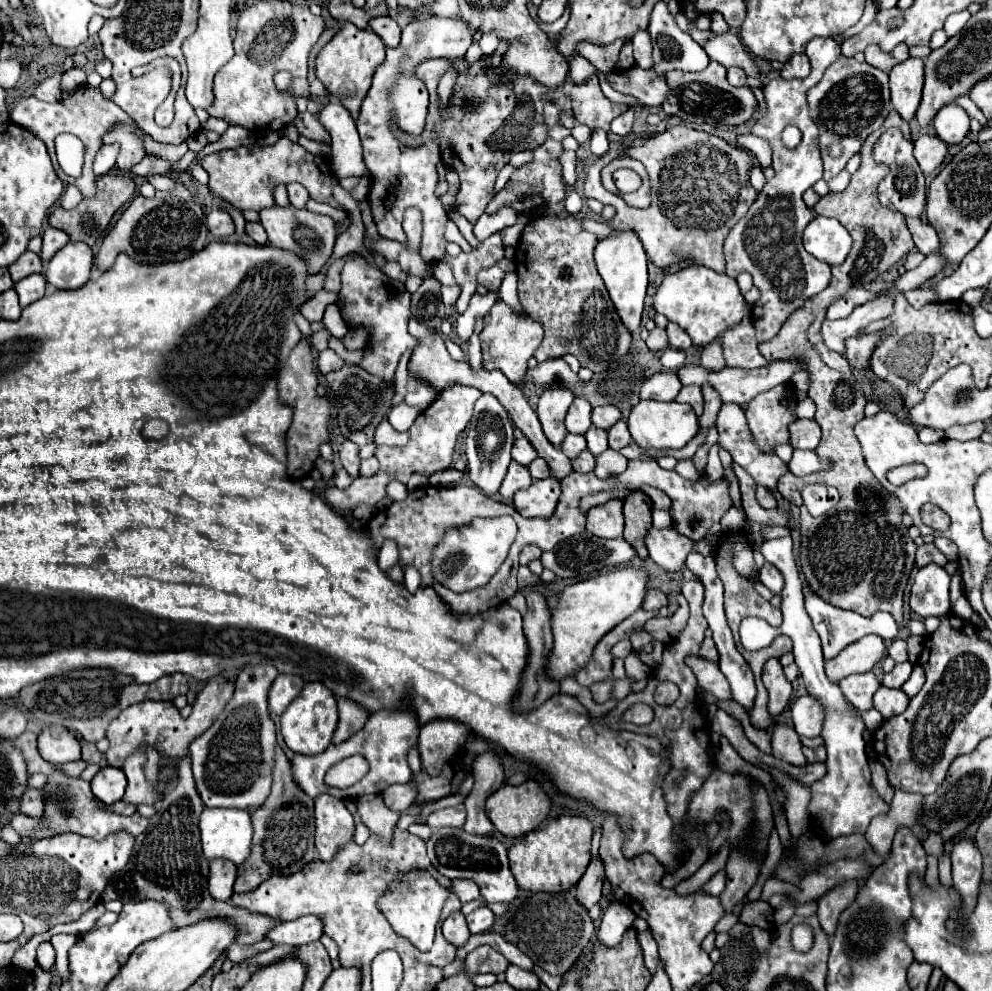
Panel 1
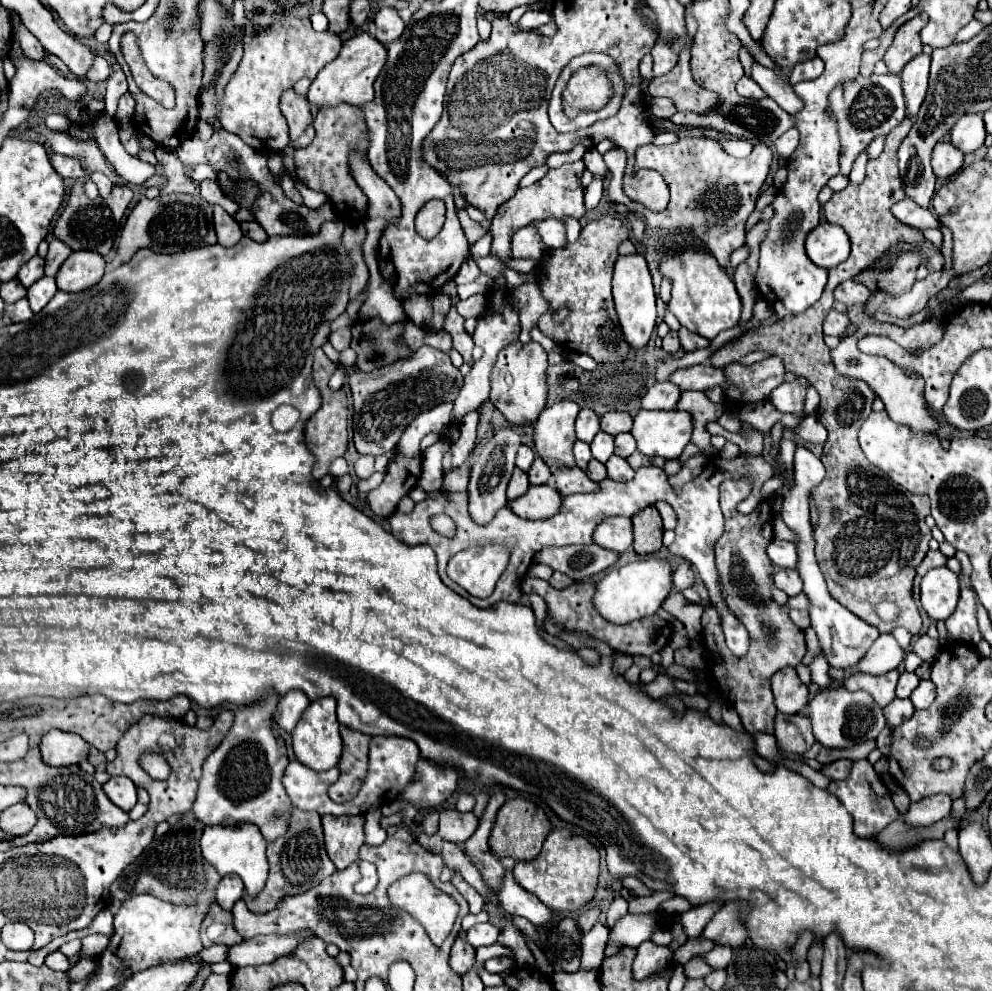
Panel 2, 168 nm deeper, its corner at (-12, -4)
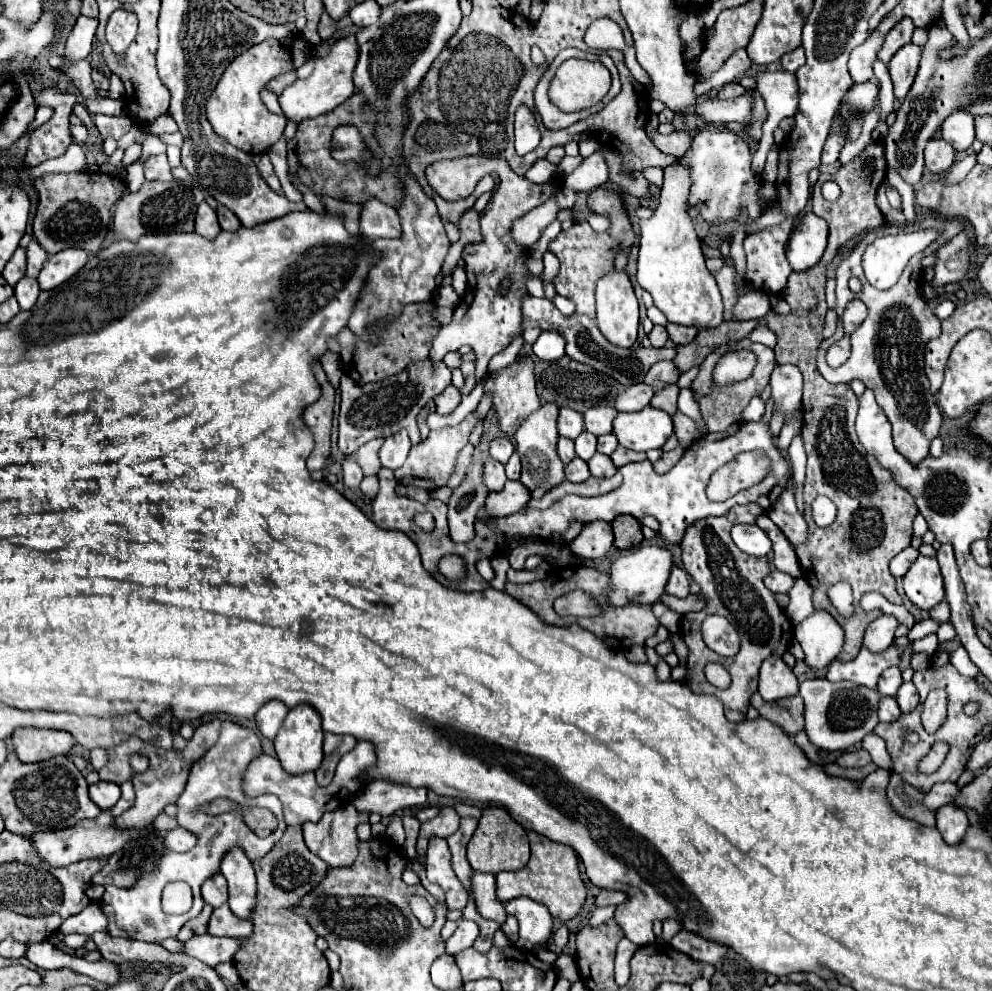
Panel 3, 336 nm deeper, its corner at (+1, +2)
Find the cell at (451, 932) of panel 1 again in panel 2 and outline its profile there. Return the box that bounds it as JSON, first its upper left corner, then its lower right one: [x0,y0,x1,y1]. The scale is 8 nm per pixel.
[450,937,476,975]

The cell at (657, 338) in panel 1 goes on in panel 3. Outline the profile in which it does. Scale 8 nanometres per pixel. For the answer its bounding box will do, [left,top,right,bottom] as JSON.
[647,325,669,347]

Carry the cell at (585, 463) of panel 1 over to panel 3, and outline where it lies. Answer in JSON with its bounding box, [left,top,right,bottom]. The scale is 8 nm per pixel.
[565,457,591,483]

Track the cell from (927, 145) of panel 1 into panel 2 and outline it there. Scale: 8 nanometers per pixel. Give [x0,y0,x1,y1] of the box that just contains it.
[932,141,964,179]

